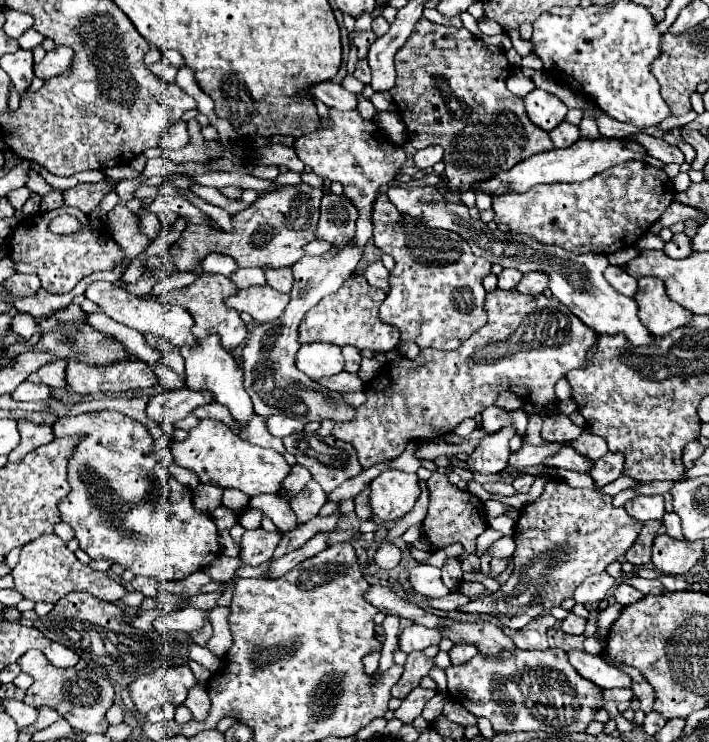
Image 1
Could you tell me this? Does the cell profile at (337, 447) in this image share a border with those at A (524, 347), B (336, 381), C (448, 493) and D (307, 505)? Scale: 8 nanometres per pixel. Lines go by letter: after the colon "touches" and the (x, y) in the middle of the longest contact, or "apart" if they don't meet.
A: touches (352, 447)
B: apart
C: apart
D: touches (320, 486)

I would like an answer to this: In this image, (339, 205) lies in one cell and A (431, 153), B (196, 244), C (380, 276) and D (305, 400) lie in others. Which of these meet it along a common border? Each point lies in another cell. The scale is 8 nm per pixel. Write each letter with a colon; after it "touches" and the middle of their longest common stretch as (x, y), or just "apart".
A: apart
B: touches (319, 215)
C: apart
D: touches (345, 243)

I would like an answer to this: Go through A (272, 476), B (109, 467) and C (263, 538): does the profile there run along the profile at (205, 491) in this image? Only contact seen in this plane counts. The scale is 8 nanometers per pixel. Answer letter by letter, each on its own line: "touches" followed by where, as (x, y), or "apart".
A: touches (212, 485)
B: touches (196, 508)
C: apart

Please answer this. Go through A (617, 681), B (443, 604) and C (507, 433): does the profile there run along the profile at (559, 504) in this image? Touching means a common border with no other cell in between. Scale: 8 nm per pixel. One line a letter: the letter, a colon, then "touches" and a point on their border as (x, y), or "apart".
A: apart
B: touches (463, 605)
C: apart

